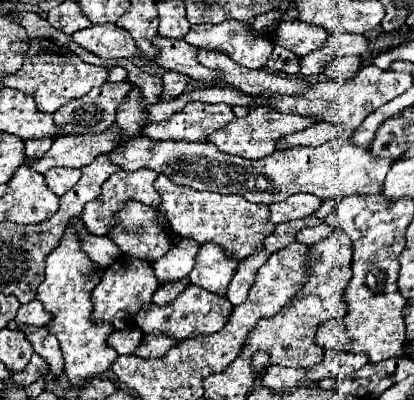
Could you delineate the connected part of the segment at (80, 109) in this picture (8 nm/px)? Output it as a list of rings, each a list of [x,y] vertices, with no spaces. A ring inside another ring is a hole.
[[[106,81],[102,87],[92,89],[84,97],[62,105],[54,113],[54,123],[62,129],[64,135],[102,133],[114,125],[118,105],[128,97],[130,89],[130,81]]]

